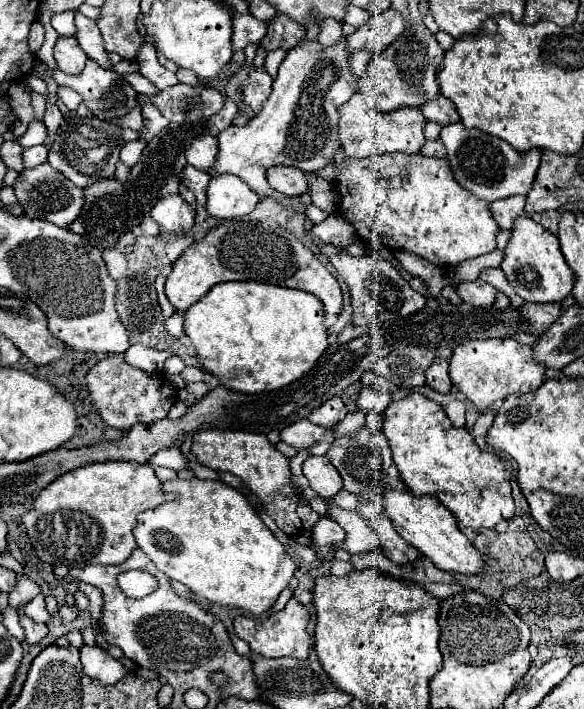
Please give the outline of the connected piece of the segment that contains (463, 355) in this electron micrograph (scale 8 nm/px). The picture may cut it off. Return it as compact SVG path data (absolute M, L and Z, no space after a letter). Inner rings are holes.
M489 338L489 340L467 340L453 350L449 362L449 376L453 386L465 394L467 400L475 404L481 412L497 400L505 400L511 394L527 394L535 392L545 378L545 368L537 366L533 358L529 358L531 346L517 342L515 338Z

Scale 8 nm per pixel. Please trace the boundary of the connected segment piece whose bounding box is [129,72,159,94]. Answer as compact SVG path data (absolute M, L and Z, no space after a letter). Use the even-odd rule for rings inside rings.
M135 72L133 76L129 76L129 82L133 82L133 88L135 88L137 92L141 92L141 94L157 94L157 92L159 92L159 90L157 90L149 80L145 80L139 72ZM135 76L137 76L139 80L137 80Z

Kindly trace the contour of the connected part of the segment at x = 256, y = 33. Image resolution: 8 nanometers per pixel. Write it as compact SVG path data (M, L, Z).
M235 10L233 16L233 54L245 50L249 44L259 44L263 34L267 32L267 24L253 18L251 14L241 14Z

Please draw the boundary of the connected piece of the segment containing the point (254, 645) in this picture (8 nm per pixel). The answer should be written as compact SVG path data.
M291 598L287 602L287 606L273 614L271 618L267 618L265 622L257 624L255 618L247 618L247 616L237 616L233 620L235 626L235 634L245 640L253 652L265 656L265 658L281 658L281 656L291 656L291 658L299 658L305 660L309 654L309 646L311 646L311 636L307 634L307 624L309 624L309 610L299 604L295 598Z

